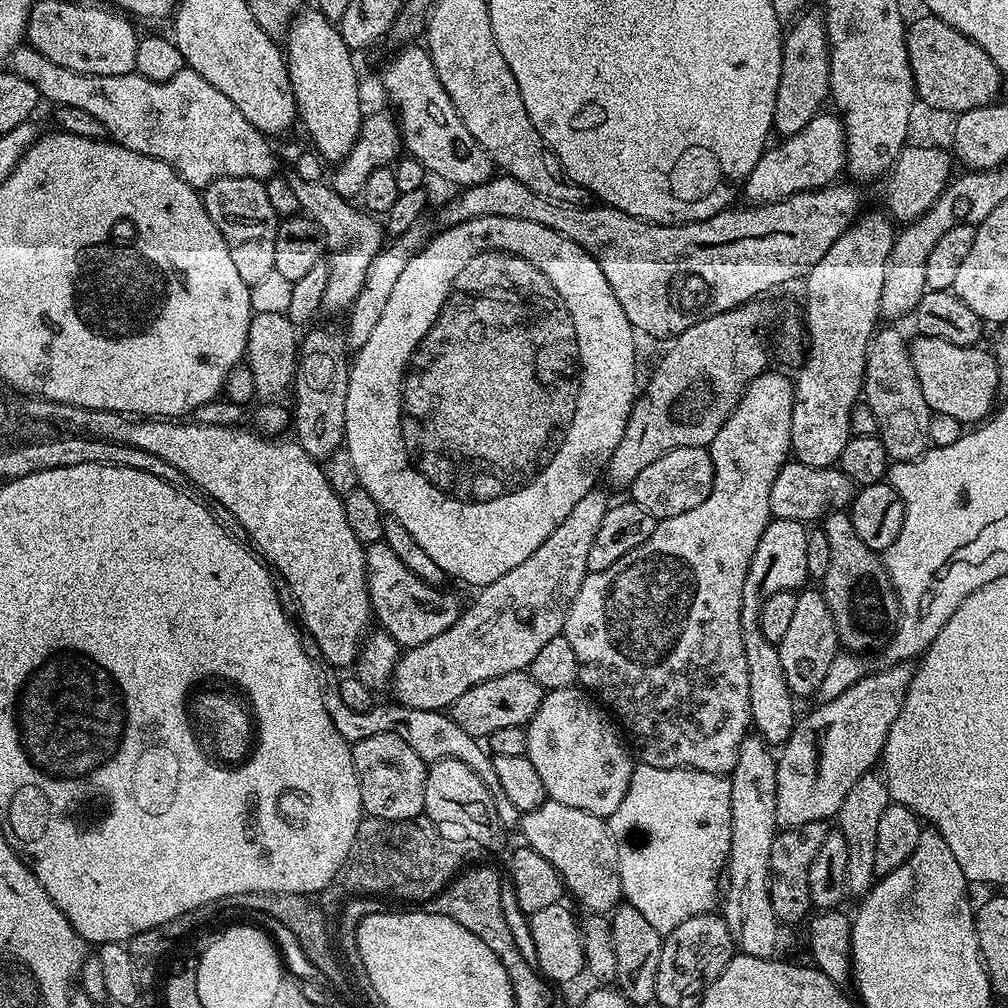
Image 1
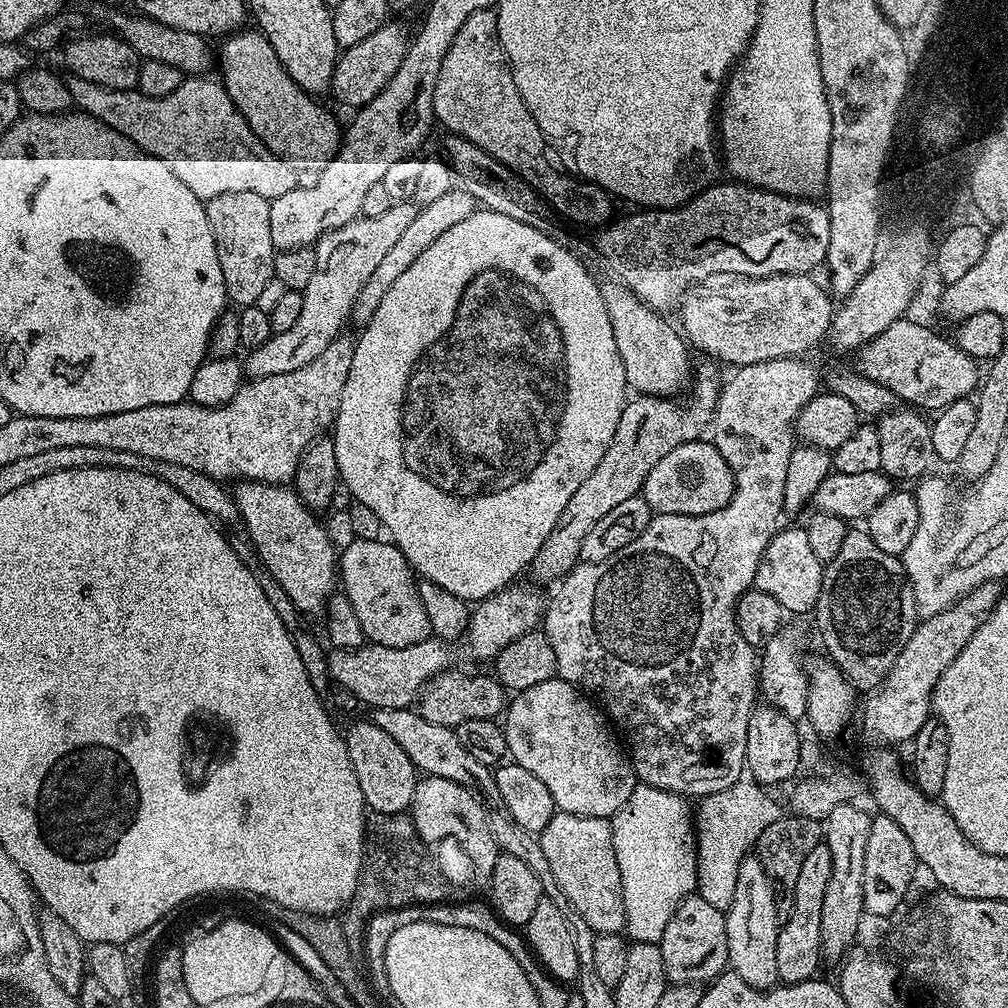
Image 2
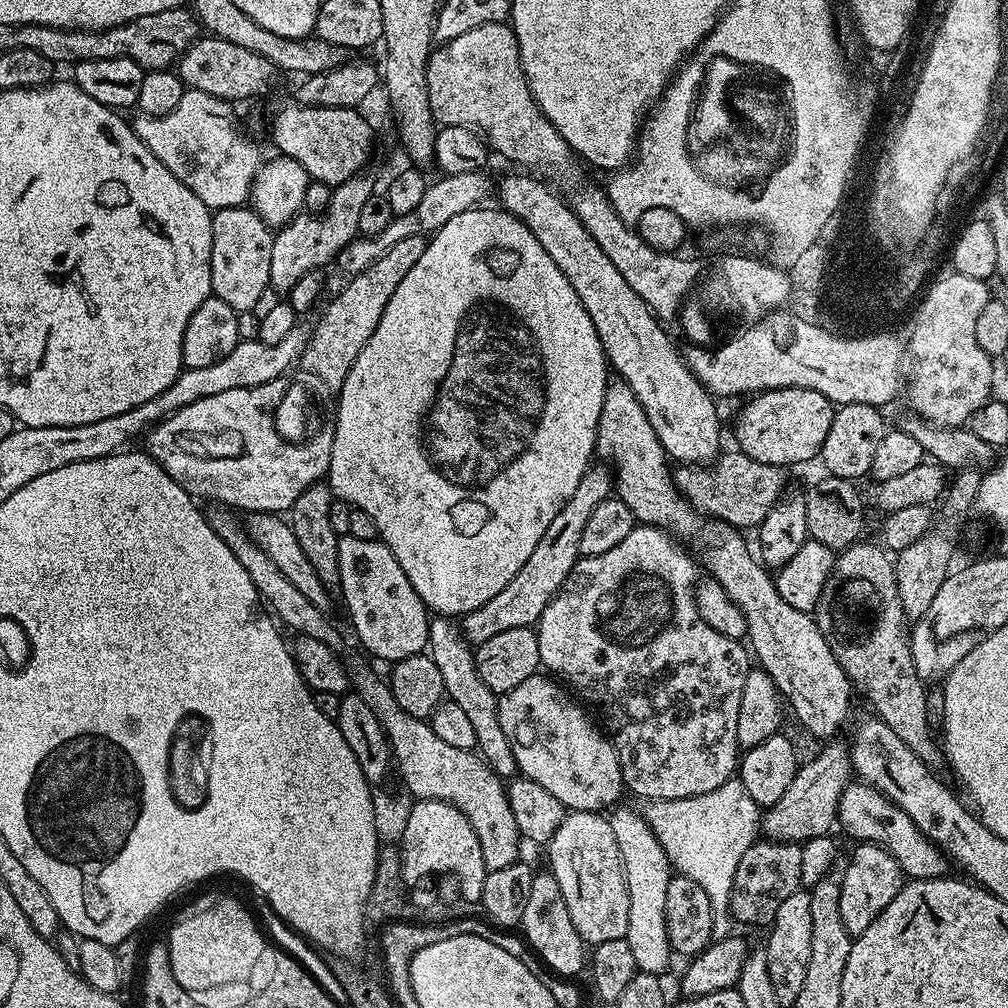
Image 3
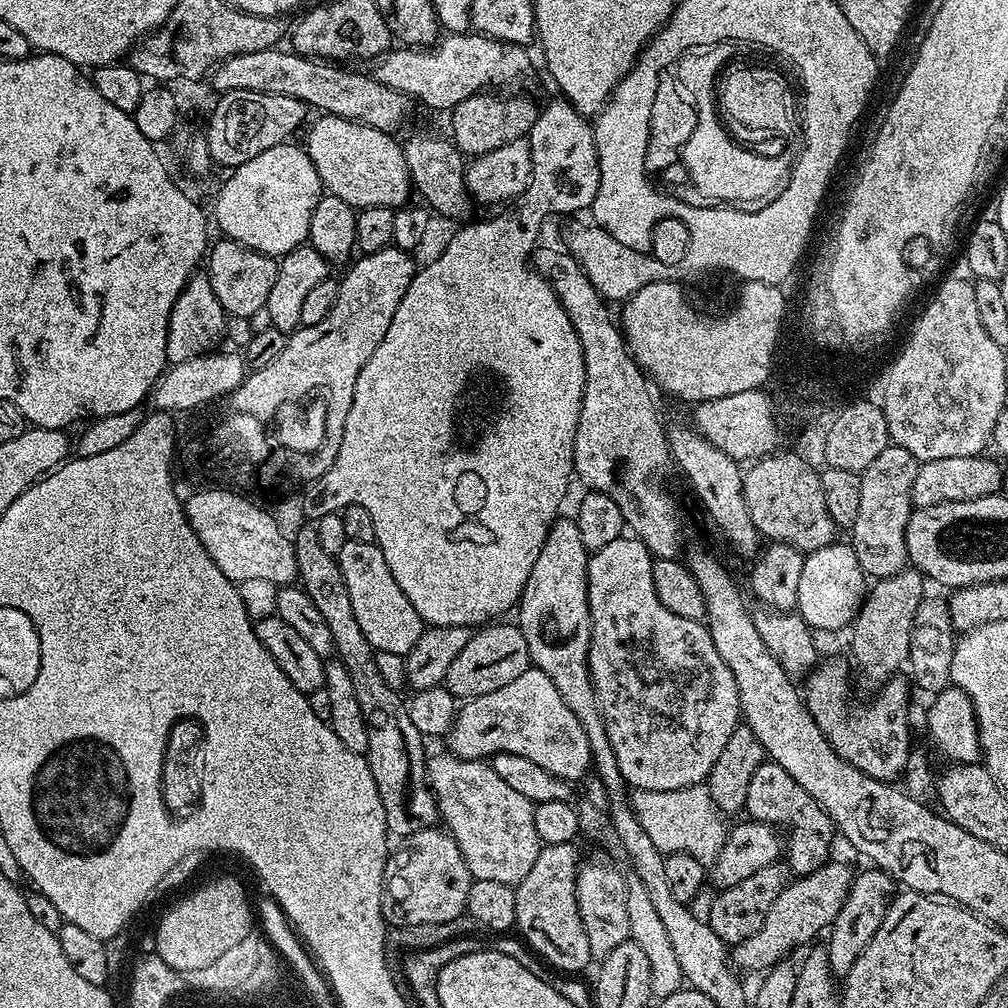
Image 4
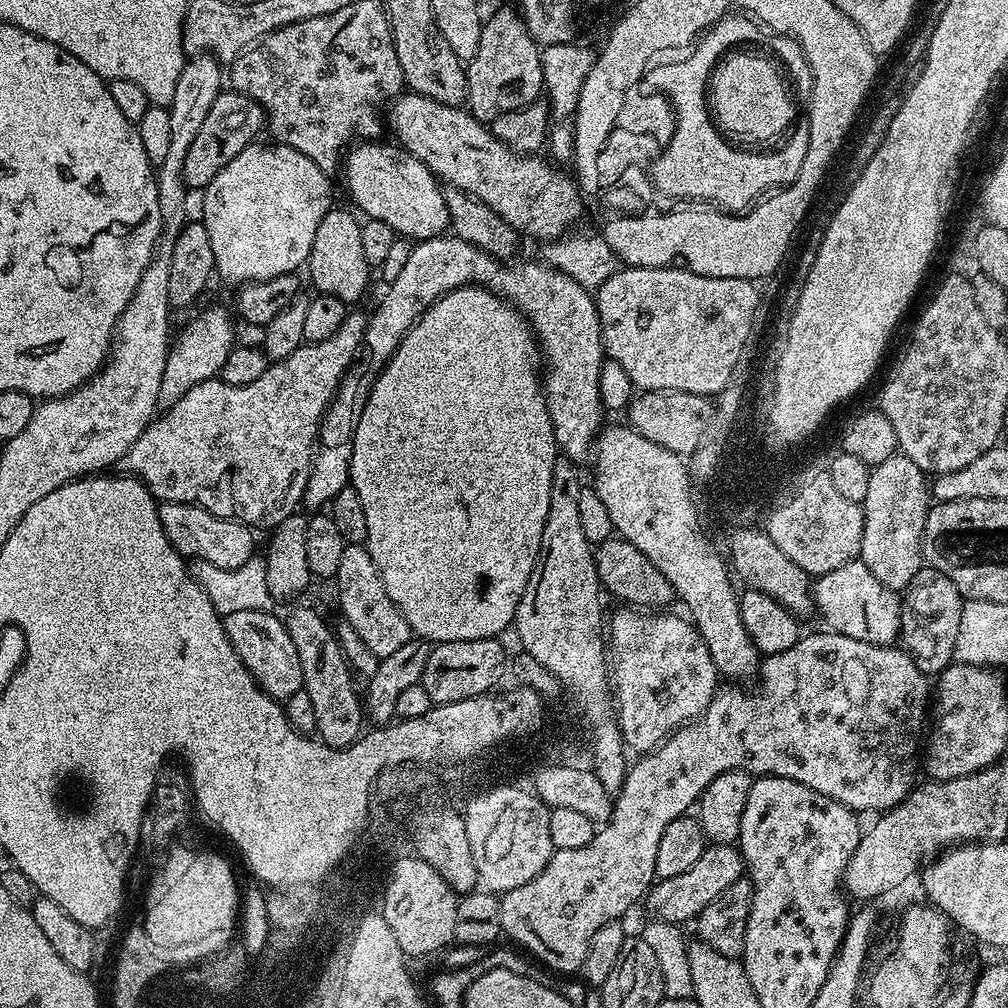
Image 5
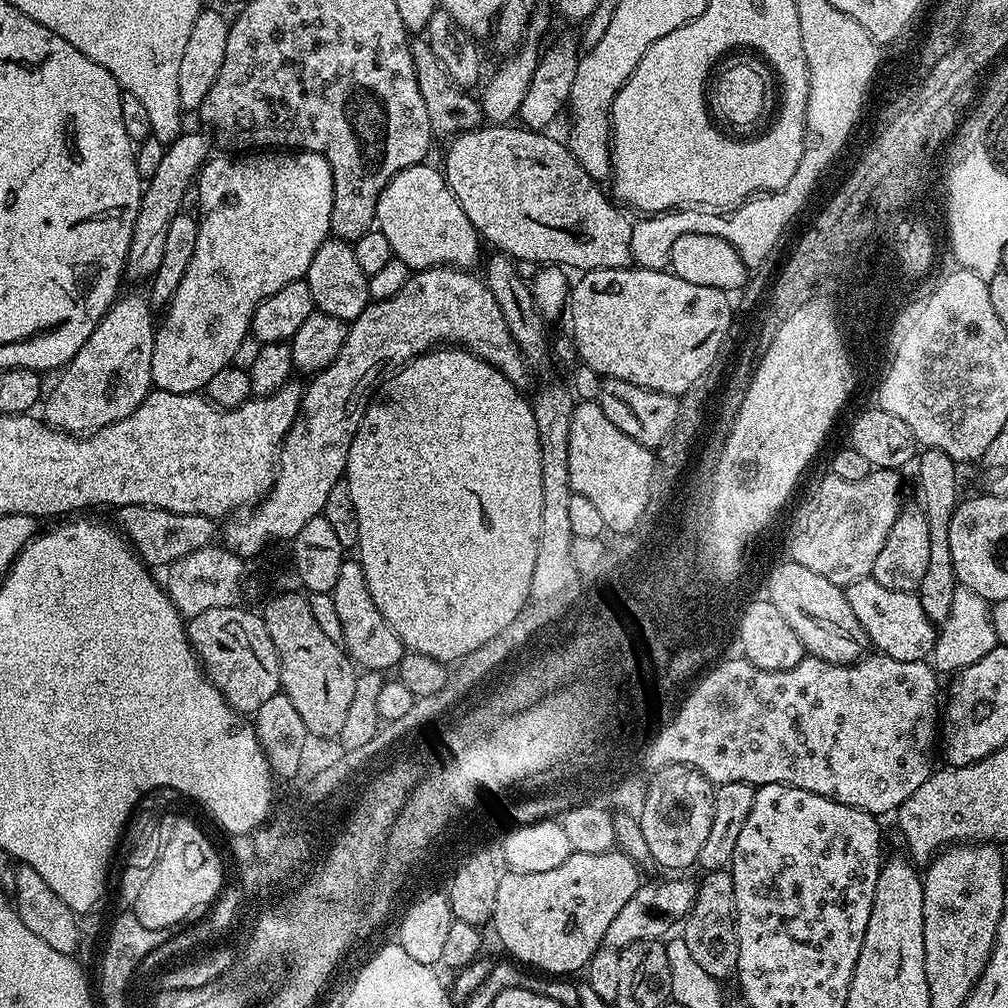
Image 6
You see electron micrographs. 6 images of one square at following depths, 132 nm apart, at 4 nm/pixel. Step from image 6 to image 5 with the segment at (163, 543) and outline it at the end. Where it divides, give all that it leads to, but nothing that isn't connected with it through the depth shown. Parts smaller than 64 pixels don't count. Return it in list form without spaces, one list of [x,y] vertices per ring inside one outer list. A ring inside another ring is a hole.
[[[164,502],[159,505],[159,510],[160,525],[162,530],[166,530],[166,538],[170,538],[174,550],[189,561],[201,560],[221,567],[222,570],[235,570],[254,556],[253,529],[239,520],[227,520],[216,516],[197,503]]]

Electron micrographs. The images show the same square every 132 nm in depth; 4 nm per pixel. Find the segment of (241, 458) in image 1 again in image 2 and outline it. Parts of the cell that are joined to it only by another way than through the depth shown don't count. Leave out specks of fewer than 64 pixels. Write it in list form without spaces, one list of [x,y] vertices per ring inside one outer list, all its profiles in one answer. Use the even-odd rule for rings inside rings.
[[[245,480],[235,485],[234,497],[237,510],[240,511],[239,523],[244,523],[244,528],[248,531],[261,562],[264,563],[261,565],[280,583],[282,590],[286,590],[297,613],[323,613],[332,599],[333,592],[338,588],[338,544],[336,548],[331,534],[320,525],[321,517],[300,501],[300,495],[292,486]]]

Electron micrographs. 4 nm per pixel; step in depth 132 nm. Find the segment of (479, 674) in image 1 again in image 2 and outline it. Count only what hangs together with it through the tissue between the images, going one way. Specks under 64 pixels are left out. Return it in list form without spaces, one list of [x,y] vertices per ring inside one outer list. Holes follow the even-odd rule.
[[[520,582],[513,583],[501,592],[495,592],[493,596],[486,597],[479,601],[471,609],[466,641],[471,647],[471,654],[480,659],[491,661],[510,642],[522,638],[528,632],[537,631],[541,627],[546,611],[546,596],[543,596],[536,588],[528,585],[520,585]],[[429,638],[414,646],[395,648],[381,644],[365,643],[363,648],[338,648],[327,653],[328,672],[332,675],[333,685],[350,690],[361,704],[369,704],[369,709],[412,708],[419,701],[421,692],[432,679],[443,673],[448,664],[449,645],[439,638]]]

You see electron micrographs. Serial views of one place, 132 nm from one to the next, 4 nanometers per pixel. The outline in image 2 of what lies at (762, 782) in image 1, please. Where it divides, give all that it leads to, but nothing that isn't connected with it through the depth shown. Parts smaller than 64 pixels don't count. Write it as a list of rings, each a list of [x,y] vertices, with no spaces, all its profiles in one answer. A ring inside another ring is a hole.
[[[755,854],[745,857],[738,869],[733,901],[726,911],[726,946],[728,968],[750,986],[767,990],[781,983],[778,974],[778,934],[782,923],[782,912],[776,909],[777,889],[766,874],[762,862]]]

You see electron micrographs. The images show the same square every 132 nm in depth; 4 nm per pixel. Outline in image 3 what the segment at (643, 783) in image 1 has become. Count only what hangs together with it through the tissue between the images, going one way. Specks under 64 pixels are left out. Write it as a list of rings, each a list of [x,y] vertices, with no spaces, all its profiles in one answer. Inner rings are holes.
[[[619,808],[611,813],[610,819],[614,826],[614,838],[618,838],[618,850],[622,854],[624,877],[630,894],[630,926],[624,939],[634,953],[634,962],[639,971],[664,974],[668,963],[674,960],[674,953],[668,947],[668,931],[664,921],[666,886],[670,886],[674,869],[645,817],[639,811],[636,813],[628,808]]]

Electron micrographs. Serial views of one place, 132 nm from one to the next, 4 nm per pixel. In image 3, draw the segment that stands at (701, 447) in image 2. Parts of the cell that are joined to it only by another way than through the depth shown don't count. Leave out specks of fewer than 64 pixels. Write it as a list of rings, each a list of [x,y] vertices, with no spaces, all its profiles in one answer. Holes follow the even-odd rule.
[[[739,450],[721,451],[708,467],[681,464],[675,469],[676,488],[681,496],[705,517],[723,520],[737,530],[755,529],[766,514],[785,495],[785,469],[778,464],[763,464]]]

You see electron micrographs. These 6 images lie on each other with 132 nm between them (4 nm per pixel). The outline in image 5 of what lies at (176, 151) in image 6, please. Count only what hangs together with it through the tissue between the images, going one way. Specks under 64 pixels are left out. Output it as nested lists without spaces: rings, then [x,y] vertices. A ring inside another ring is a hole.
[[[221,90],[218,98],[214,98],[214,106],[210,106],[210,114],[202,121],[194,142],[190,142],[190,150],[186,150],[184,163],[184,182],[192,190],[203,190],[211,182],[214,174],[230,162],[230,158],[238,158],[242,150],[257,139],[256,136],[265,127],[266,117],[258,102],[240,92]]]

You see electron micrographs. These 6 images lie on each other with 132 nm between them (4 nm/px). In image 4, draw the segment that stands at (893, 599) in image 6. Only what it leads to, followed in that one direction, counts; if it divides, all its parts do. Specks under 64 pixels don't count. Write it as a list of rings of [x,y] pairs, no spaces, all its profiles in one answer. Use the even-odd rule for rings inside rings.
[[[833,542],[805,555],[802,574],[798,578],[795,611],[807,622],[809,628],[817,633],[836,632],[844,627],[847,629],[855,621],[865,595],[866,577],[860,569],[851,543]]]

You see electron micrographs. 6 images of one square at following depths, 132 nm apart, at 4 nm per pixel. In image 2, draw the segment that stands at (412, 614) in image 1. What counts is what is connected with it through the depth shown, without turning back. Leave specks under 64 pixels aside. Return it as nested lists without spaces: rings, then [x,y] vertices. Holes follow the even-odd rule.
[[[349,539],[349,544],[343,545],[342,551],[338,556],[338,580],[342,585],[342,591],[346,598],[350,598],[350,606],[354,606],[354,614],[358,618],[358,622],[362,625],[365,641],[373,644],[381,644],[382,646],[394,646],[395,648],[405,648],[406,646],[414,646],[418,642],[429,639],[432,627],[426,618],[426,606],[422,606],[422,598],[416,589],[418,580],[411,568],[408,566],[408,559],[396,549],[396,545],[389,542],[387,539],[379,540],[357,540]]]

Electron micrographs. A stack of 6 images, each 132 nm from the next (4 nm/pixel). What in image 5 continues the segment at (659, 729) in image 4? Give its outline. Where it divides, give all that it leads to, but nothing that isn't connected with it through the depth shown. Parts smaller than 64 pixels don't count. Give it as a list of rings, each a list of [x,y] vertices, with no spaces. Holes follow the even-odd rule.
[[[624,610],[612,616],[612,629],[606,632],[606,660],[608,686],[614,701],[616,724],[625,745],[636,754],[647,754],[659,748],[678,728],[683,728],[704,713],[714,698],[718,687],[716,663],[710,658],[710,650],[700,636],[695,624],[683,615],[641,614],[636,610]]]

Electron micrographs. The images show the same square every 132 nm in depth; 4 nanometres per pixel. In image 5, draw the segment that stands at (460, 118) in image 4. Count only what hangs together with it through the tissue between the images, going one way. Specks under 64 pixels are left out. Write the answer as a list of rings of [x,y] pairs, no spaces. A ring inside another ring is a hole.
[[[515,7],[500,8],[492,17],[487,17],[482,26],[482,38],[478,38],[478,54],[467,61],[468,69],[468,103],[467,111],[472,113],[475,120],[491,122],[502,114],[510,114],[528,104],[535,104],[541,99],[544,91],[544,75],[540,61],[541,45],[530,34],[524,17]]]

